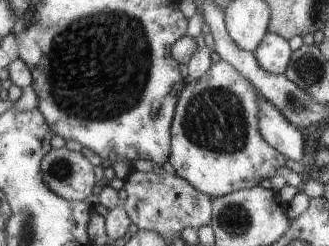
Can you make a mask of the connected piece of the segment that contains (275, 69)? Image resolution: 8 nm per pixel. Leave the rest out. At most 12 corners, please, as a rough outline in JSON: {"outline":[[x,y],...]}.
{"outline":[[271,31],[254,52],[274,74],[286,74],[294,54],[289,40]]}

